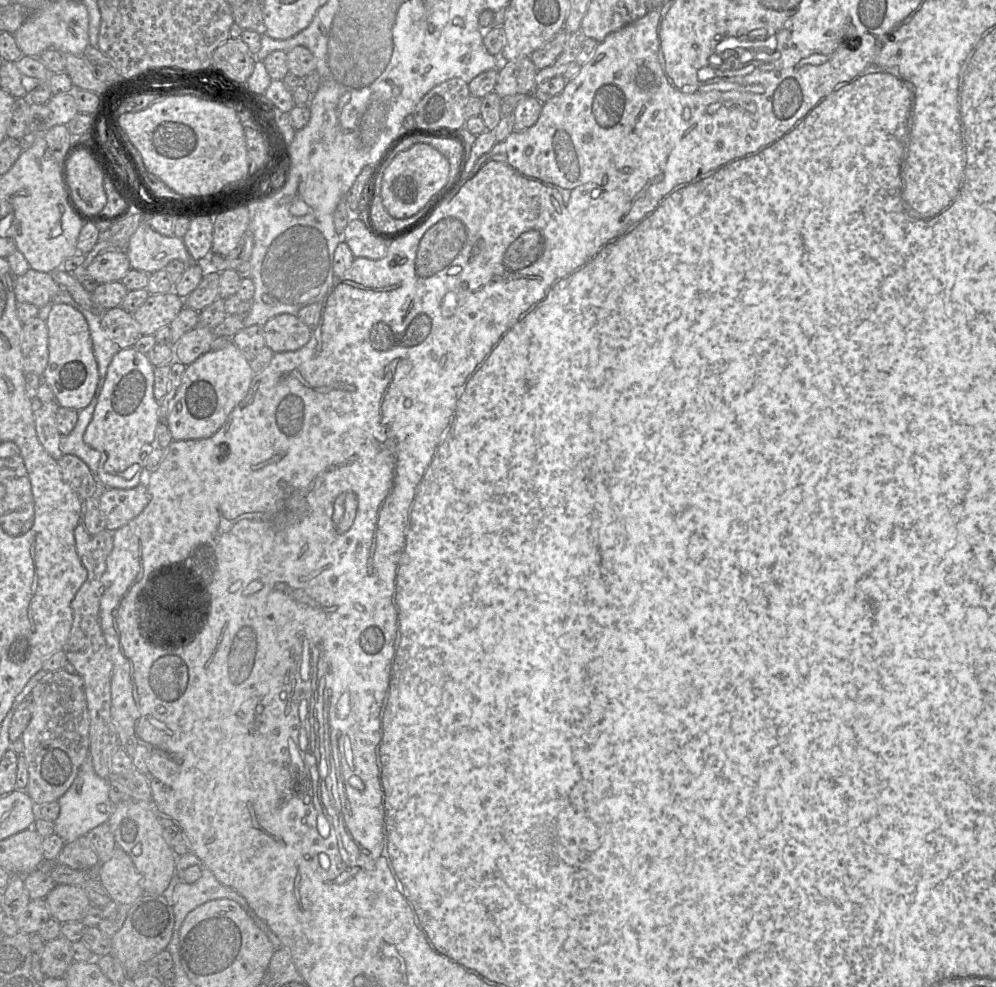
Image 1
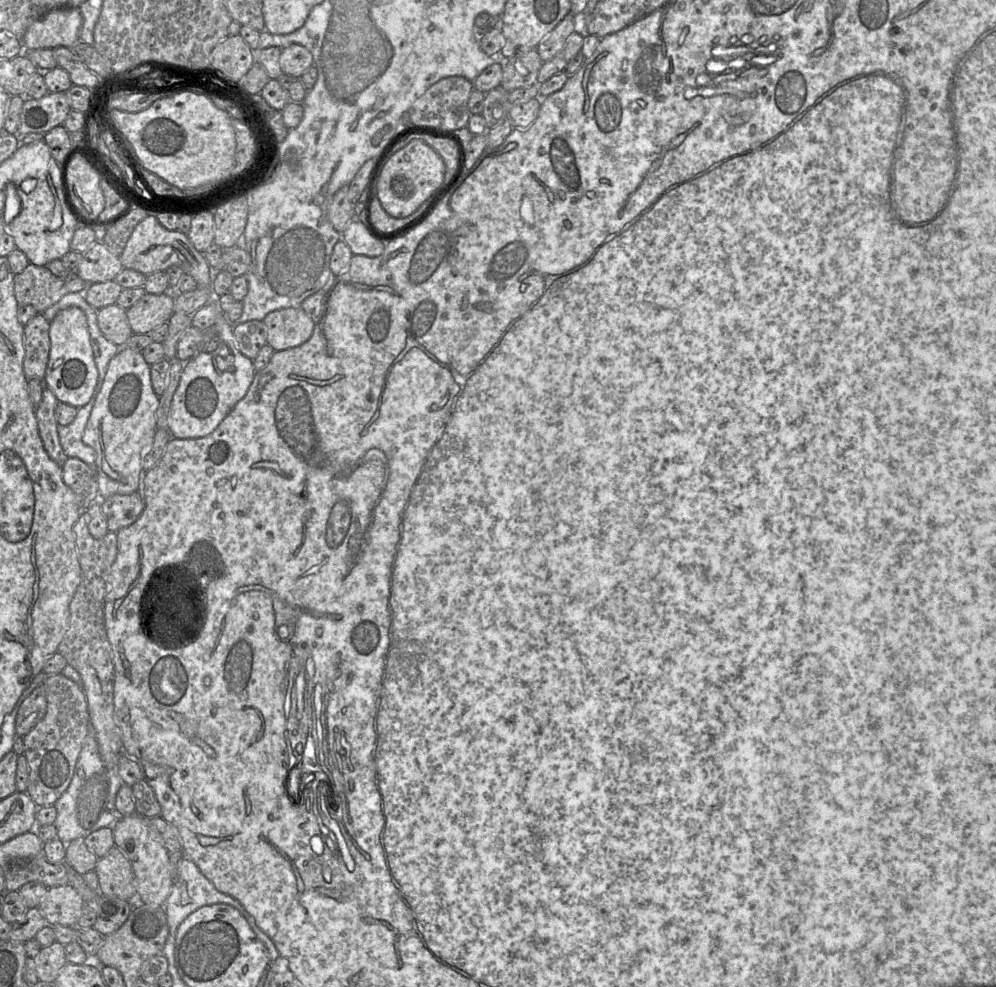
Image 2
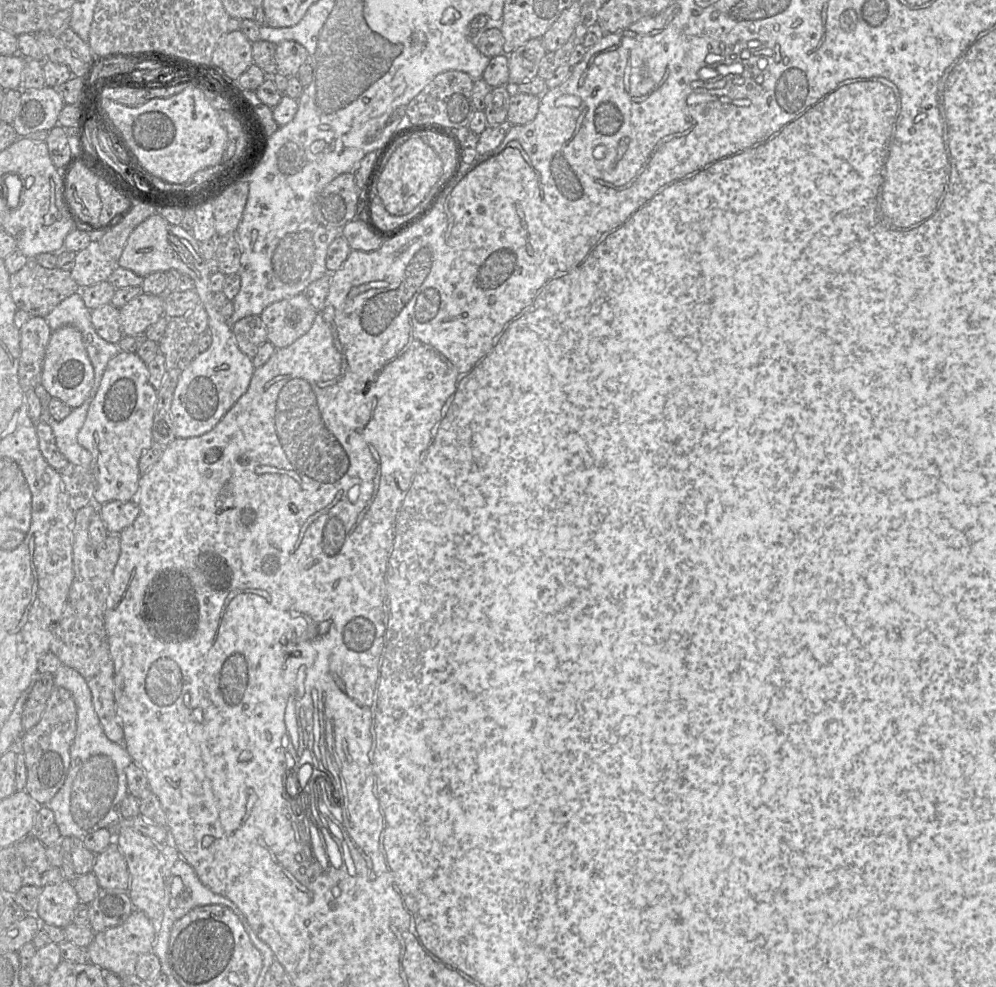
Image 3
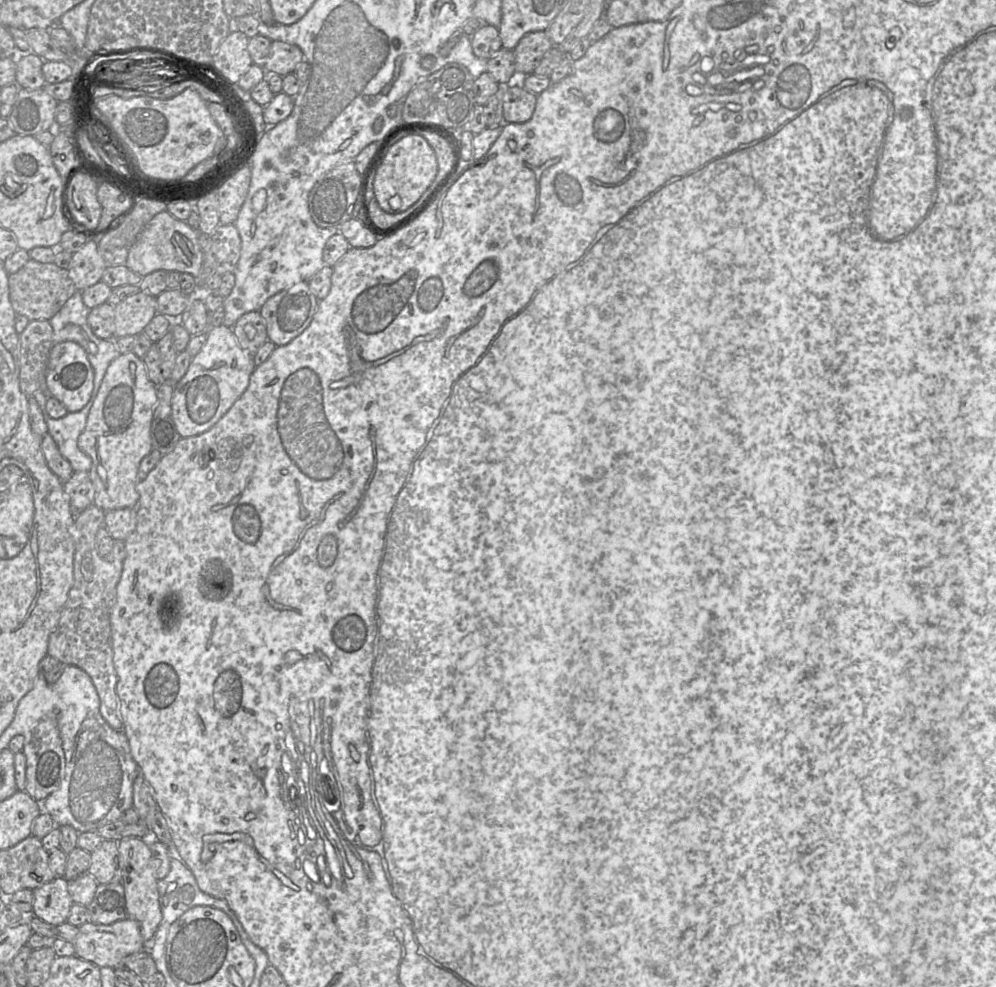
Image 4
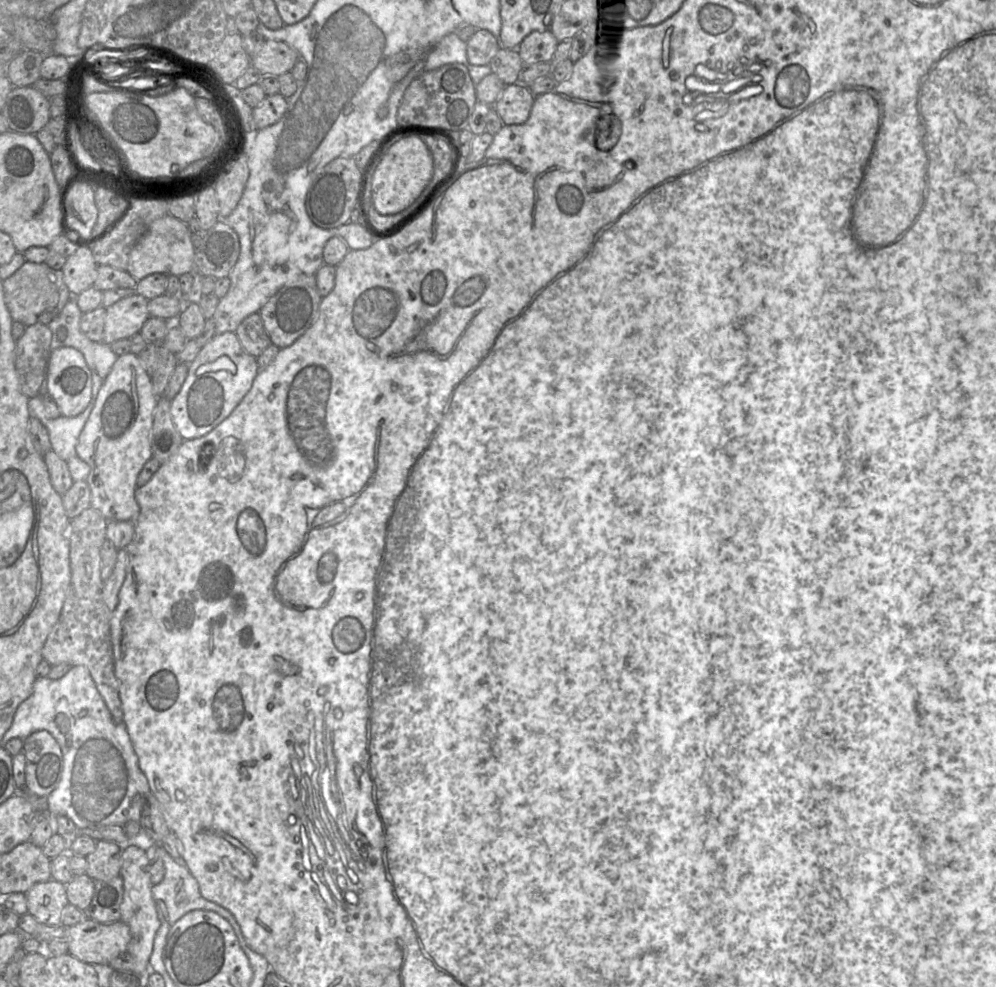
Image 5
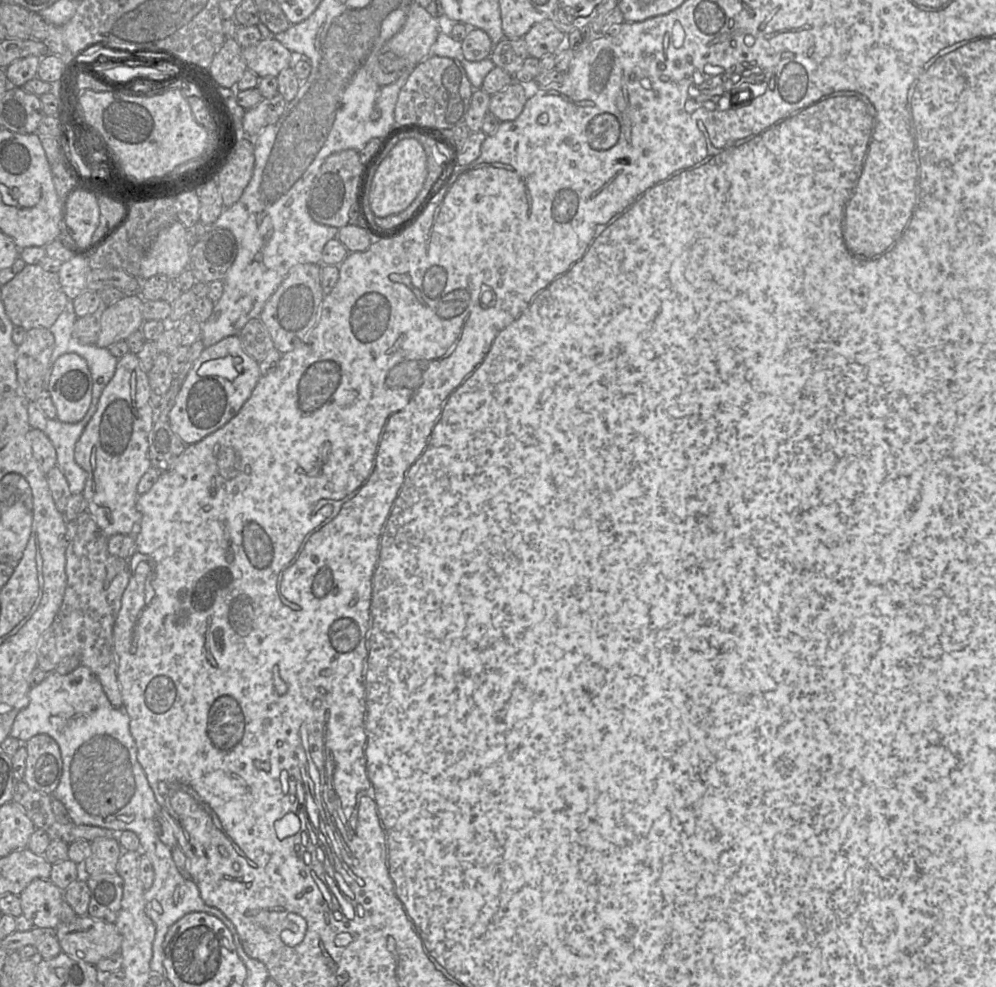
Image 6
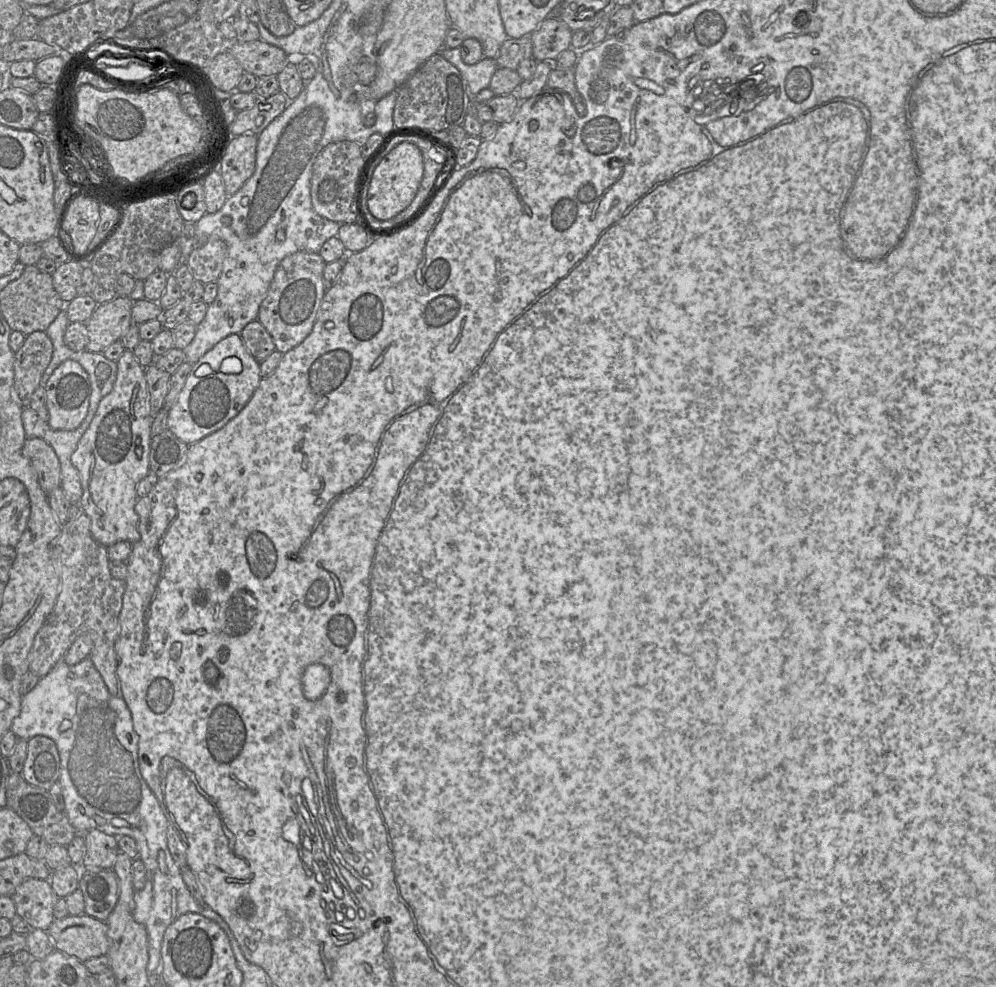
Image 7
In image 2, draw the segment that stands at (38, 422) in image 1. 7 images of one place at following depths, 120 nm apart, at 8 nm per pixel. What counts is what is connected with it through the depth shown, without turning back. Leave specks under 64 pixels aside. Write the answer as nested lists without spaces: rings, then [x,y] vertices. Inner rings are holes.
[[[44,388],[41,402],[35,408],[35,417],[44,449],[51,459],[62,466],[68,457],[64,454],[58,437],[58,424],[55,419],[57,403],[54,394],[48,388]]]

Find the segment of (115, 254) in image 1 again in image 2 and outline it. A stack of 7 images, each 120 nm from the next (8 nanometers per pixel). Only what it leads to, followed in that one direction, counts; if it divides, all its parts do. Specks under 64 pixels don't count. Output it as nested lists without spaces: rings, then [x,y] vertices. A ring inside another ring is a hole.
[[[97,240],[83,254],[76,275],[87,284],[101,283],[114,280],[123,268],[119,256]]]

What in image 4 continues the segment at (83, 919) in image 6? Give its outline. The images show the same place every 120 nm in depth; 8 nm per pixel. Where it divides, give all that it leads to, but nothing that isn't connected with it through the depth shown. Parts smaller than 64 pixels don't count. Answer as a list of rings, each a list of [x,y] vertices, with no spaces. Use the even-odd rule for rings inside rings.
[[[126,918],[110,925],[93,924],[92,922],[81,925],[73,945],[75,955],[79,958],[92,962],[98,967],[117,969],[123,967],[123,961],[128,955],[145,949],[149,944],[143,941],[139,923],[134,919]]]

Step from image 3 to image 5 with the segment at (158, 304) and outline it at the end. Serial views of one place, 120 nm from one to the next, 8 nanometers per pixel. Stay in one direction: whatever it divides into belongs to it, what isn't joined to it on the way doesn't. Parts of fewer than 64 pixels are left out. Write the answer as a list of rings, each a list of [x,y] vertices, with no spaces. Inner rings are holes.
[[[134,294],[107,307],[102,342],[110,345],[138,334],[150,317],[148,301],[143,296]]]

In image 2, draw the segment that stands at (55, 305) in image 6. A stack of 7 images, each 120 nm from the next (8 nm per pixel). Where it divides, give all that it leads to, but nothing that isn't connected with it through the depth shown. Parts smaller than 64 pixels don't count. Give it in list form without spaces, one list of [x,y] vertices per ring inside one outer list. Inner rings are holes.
[[[29,263],[19,274],[14,275],[14,296],[18,306],[32,306],[38,314],[57,303],[63,296],[69,293],[84,293],[88,284],[75,273],[69,273],[66,277],[57,277],[46,266]]]

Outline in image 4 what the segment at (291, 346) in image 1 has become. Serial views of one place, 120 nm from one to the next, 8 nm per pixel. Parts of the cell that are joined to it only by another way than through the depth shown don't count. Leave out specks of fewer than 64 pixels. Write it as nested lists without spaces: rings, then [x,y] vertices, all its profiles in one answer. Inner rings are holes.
[[[299,282],[270,297],[259,310],[266,322],[268,341],[277,347],[290,343],[311,324],[318,305],[308,282]]]

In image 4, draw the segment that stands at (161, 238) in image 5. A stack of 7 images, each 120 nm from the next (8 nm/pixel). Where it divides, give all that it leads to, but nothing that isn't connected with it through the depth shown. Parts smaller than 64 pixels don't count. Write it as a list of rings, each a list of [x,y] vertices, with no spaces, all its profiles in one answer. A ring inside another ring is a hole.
[[[166,210],[162,211],[141,231],[128,252],[125,266],[142,278],[159,270],[189,273],[197,277],[204,262],[199,234],[200,232],[192,229],[186,221],[176,219]]]

